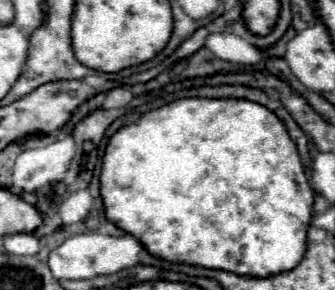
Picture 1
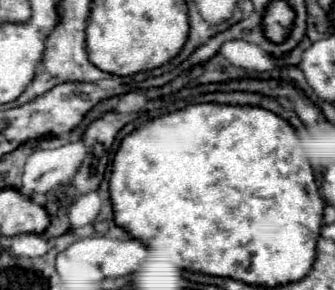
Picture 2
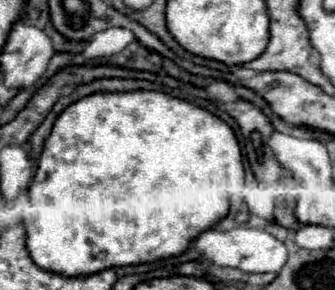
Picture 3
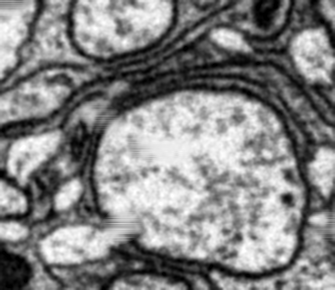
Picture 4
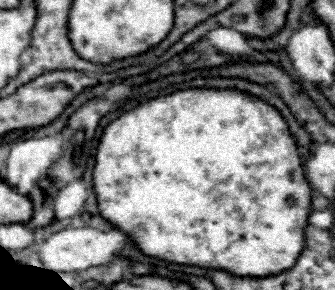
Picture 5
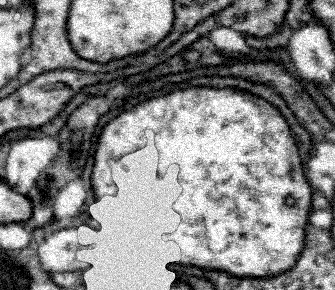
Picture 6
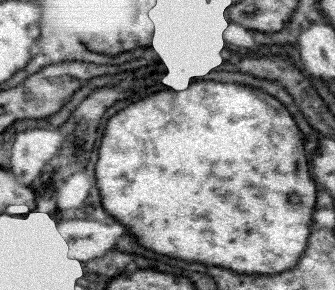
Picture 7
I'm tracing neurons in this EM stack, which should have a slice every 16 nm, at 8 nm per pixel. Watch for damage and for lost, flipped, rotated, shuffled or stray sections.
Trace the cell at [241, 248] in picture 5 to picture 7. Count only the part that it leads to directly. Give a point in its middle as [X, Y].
[215, 174]

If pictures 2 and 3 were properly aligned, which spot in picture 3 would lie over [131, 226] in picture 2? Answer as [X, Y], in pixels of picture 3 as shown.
[210, 216]

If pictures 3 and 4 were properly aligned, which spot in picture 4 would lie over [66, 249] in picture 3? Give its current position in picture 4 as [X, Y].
[259, 248]

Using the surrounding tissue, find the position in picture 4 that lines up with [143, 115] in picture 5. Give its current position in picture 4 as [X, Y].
[142, 111]

